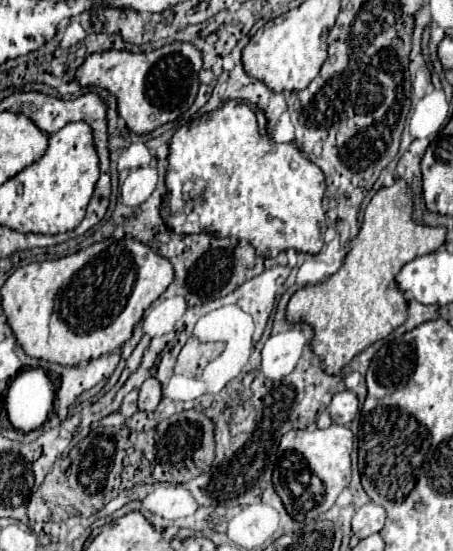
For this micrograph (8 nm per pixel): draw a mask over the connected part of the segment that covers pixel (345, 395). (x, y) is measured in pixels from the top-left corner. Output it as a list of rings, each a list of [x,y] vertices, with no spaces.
[[[344,389],[344,391],[336,393],[332,397],[332,403],[330,403],[328,411],[330,411],[330,417],[332,417],[334,423],[348,425],[358,413],[358,397],[356,397],[356,393],[350,391],[350,389]]]

